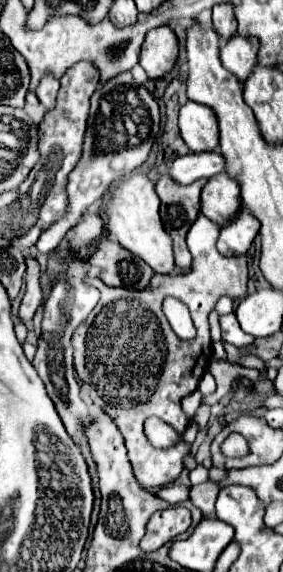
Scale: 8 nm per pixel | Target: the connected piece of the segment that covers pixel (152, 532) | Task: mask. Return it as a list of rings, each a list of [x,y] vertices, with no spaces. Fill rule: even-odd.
[[[179,504],[157,511],[147,523],[145,537],[141,539],[141,549],[143,551],[159,549],[161,545],[173,541],[179,533],[187,531],[191,522],[190,511]]]

